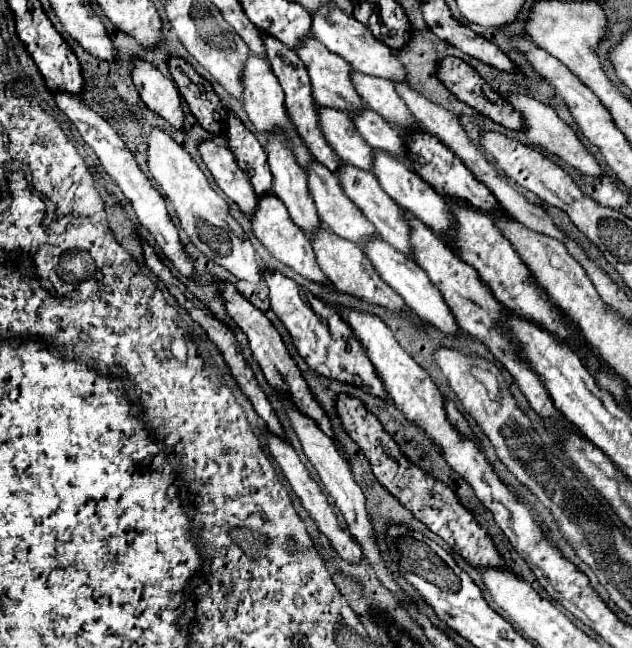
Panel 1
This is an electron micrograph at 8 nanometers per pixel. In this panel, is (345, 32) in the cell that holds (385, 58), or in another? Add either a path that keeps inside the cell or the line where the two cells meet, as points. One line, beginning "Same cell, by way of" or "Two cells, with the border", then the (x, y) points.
Same cell, by way of (380, 60)

